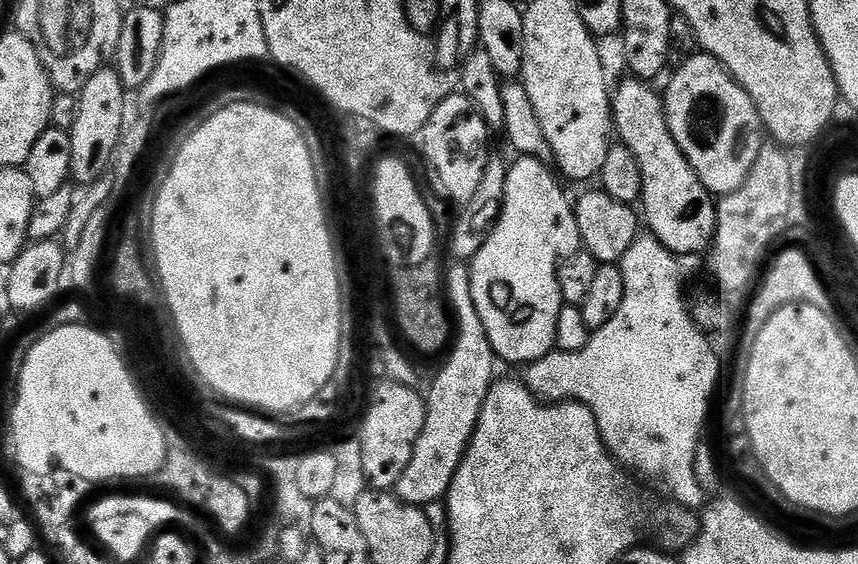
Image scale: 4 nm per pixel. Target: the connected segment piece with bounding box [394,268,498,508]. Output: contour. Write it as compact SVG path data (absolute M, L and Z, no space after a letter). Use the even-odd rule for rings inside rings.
M456 268L446 276L446 296L458 327L454 332L454 343L447 353L448 361L433 378L432 389L426 392L422 434L418 434L414 454L410 462L406 462L406 470L402 470L402 478L398 478L394 489L394 494L412 507L426 508L447 497L450 482L454 482L454 474L458 474L458 466L472 441L482 406L497 375L498 361L490 346L490 338L486 338L486 326L482 326L482 318L478 318L470 290L471 281L472 277L465 269L463 272Z

